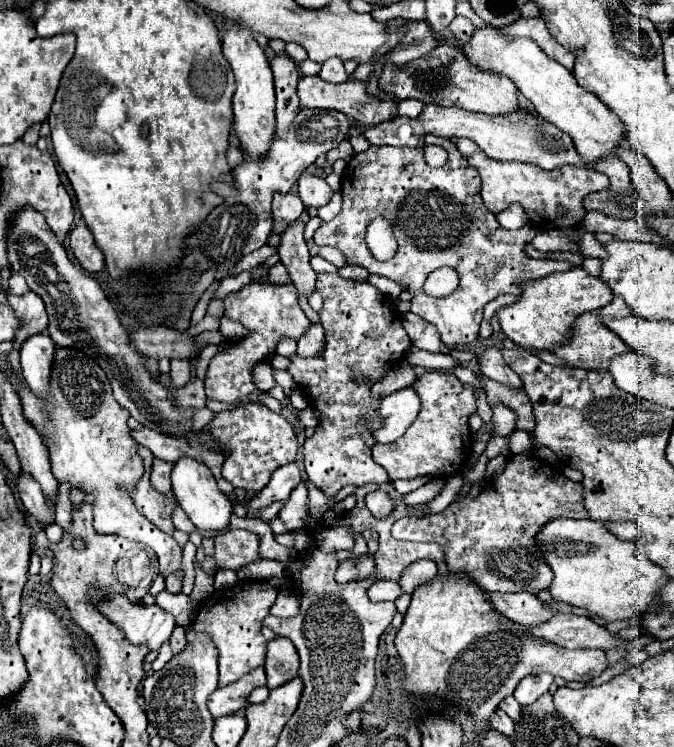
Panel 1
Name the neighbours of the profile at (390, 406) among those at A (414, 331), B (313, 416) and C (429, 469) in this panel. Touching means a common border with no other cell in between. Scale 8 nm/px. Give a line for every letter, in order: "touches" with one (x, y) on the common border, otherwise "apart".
A: apart
B: apart
C: touches (411, 424)

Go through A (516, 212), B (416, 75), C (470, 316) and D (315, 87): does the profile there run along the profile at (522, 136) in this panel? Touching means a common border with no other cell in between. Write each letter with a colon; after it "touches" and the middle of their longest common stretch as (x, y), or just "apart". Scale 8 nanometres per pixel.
A: apart
B: touches (471, 111)
C: touches (392, 145)
D: touches (381, 122)

